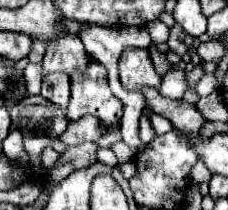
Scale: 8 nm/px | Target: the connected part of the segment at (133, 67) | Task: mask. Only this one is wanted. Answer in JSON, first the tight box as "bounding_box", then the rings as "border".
{"bounding_box":[120,49,162,91],"border":[[[126,49],[120,57],[120,83],[128,91],[142,87],[160,87],[162,77],[154,71],[146,49]]]}

